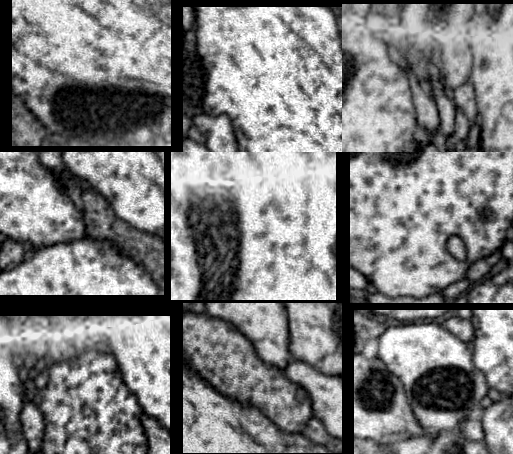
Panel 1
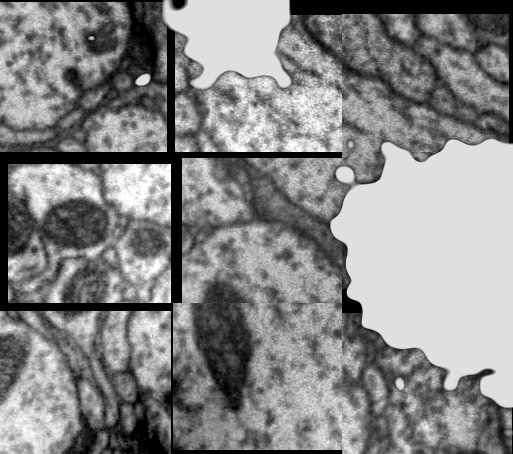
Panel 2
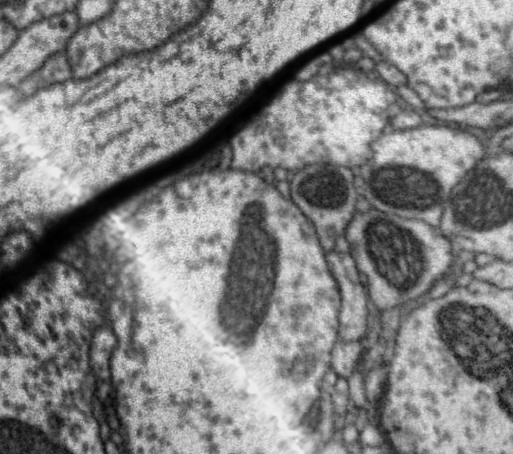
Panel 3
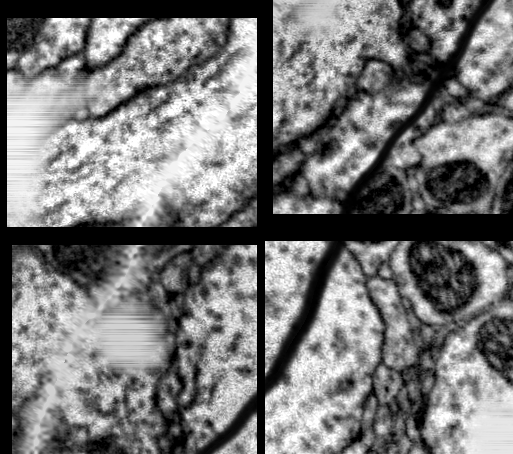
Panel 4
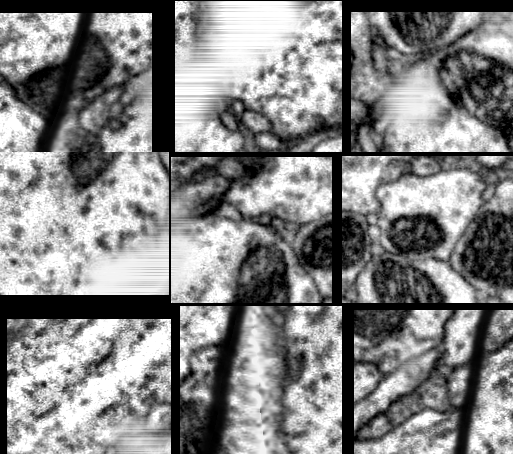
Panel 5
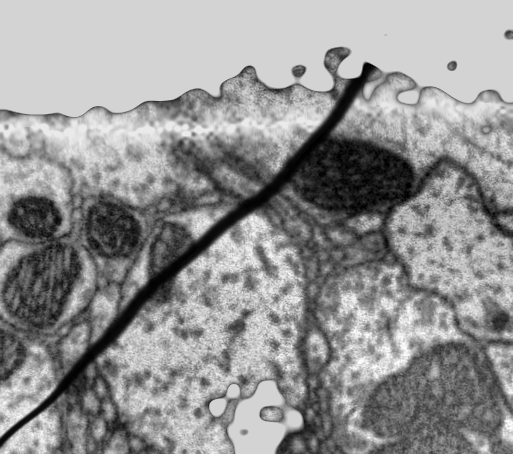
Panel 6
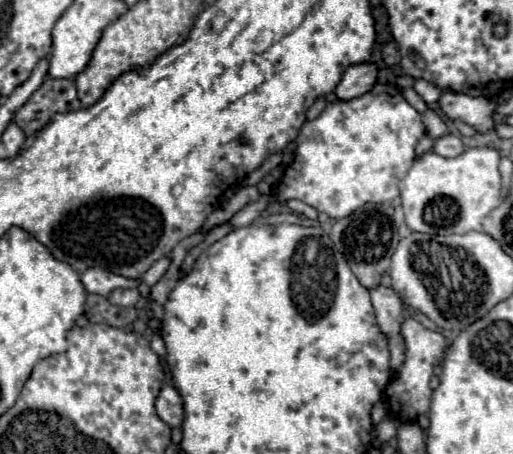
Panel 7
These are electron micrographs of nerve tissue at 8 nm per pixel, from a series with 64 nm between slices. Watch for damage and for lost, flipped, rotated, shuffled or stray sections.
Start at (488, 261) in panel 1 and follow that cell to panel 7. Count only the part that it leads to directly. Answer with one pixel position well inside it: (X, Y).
(479, 113)

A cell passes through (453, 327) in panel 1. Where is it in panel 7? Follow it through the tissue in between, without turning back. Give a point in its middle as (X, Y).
(449, 147)

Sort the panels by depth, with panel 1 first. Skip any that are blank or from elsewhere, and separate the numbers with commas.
1, 2, 3, 4, 5, 6, 7

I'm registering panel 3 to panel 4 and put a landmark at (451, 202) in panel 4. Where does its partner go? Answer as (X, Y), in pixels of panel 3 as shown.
(399, 204)

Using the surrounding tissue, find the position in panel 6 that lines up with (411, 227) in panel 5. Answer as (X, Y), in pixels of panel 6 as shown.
(38, 213)

